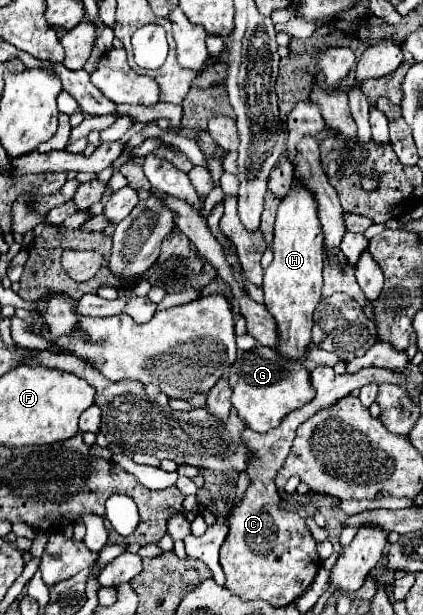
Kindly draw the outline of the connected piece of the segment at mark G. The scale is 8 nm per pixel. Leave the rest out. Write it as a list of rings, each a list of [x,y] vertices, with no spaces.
[[[256,345],[254,349],[238,355],[236,363],[230,367],[228,383],[232,387],[232,405],[238,411],[238,417],[246,423],[246,427],[258,433],[266,433],[268,429],[280,425],[280,419],[288,411],[302,407],[314,395],[304,363],[288,363],[264,345]]]

